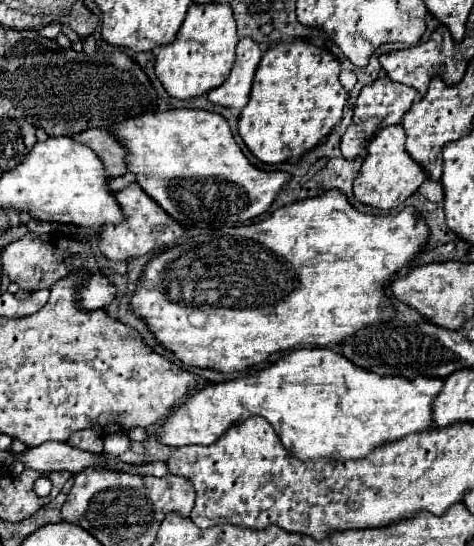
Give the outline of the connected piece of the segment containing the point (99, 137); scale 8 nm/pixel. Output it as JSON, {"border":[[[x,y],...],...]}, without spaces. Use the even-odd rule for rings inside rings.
{"border":[[[88,128],[88,130],[80,132],[80,134],[74,134],[72,138],[78,140],[80,144],[86,144],[94,152],[98,152],[108,176],[122,176],[126,172],[126,164],[124,164],[126,150],[112,136],[112,132],[98,130],[98,128]]]}

